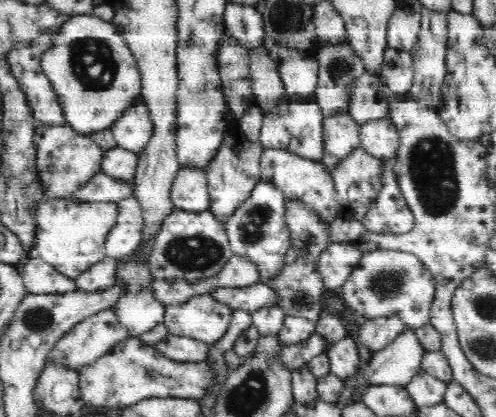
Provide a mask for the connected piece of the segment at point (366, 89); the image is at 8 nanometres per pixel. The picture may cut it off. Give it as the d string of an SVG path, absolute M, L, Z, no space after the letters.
M364 71L356 80L351 91L348 114L361 126L366 122L389 117L389 103L392 93L378 75Z

